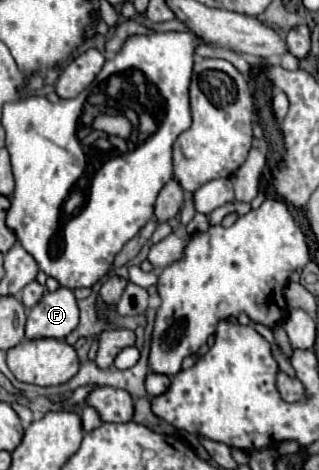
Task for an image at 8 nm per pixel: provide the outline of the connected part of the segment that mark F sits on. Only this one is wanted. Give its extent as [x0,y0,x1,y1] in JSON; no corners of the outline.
[26,288,78,340]

